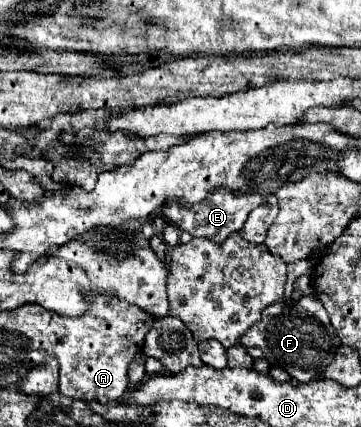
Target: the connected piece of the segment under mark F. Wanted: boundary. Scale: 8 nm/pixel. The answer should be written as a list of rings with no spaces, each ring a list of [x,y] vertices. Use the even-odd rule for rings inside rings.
[[[313,294],[303,296],[295,304],[275,302],[275,304],[267,306],[261,312],[261,320],[257,324],[253,324],[239,338],[239,342],[245,348],[253,348],[253,346],[261,348],[263,356],[271,364],[283,368],[291,378],[295,378],[303,384],[317,378],[317,374],[321,374],[321,370],[325,370],[325,366],[329,366],[329,362],[333,360],[337,346],[341,346],[321,300],[317,300],[317,296],[313,296]]]

